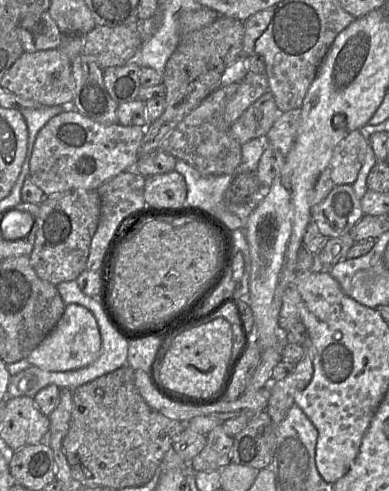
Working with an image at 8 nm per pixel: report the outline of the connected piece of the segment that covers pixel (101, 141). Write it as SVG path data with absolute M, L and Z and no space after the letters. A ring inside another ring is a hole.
M76 110L64 111L39 131L30 158L29 176L46 197L76 189L97 190L109 179L134 168L144 134L145 128L139 126L104 125Z

